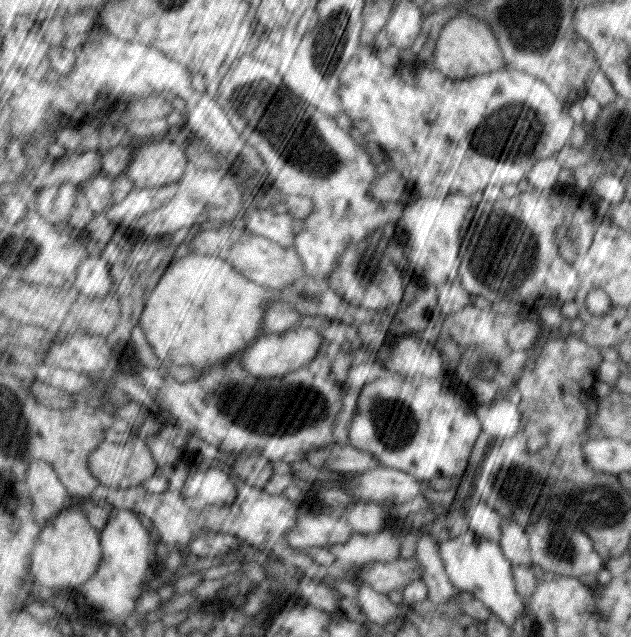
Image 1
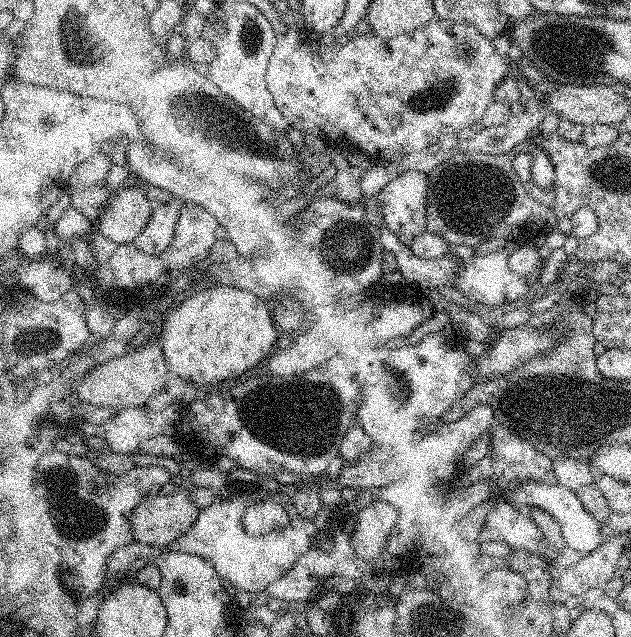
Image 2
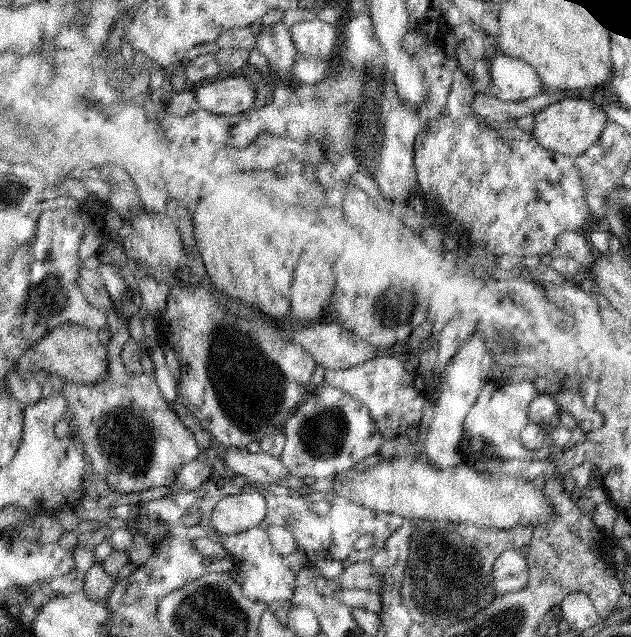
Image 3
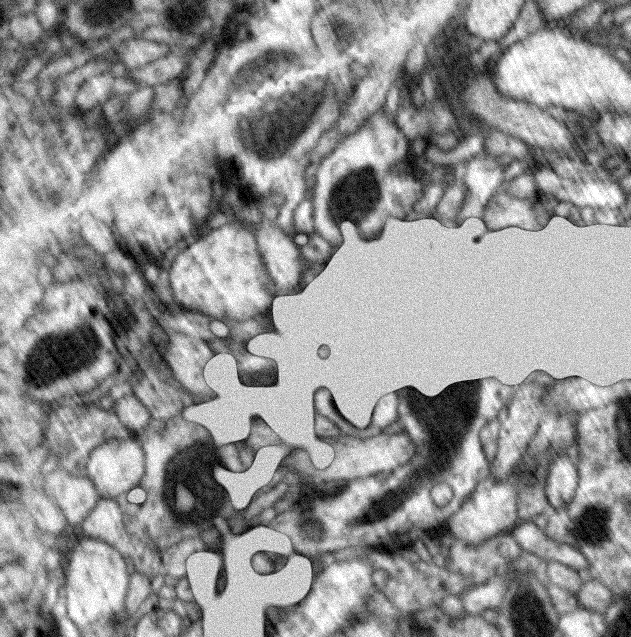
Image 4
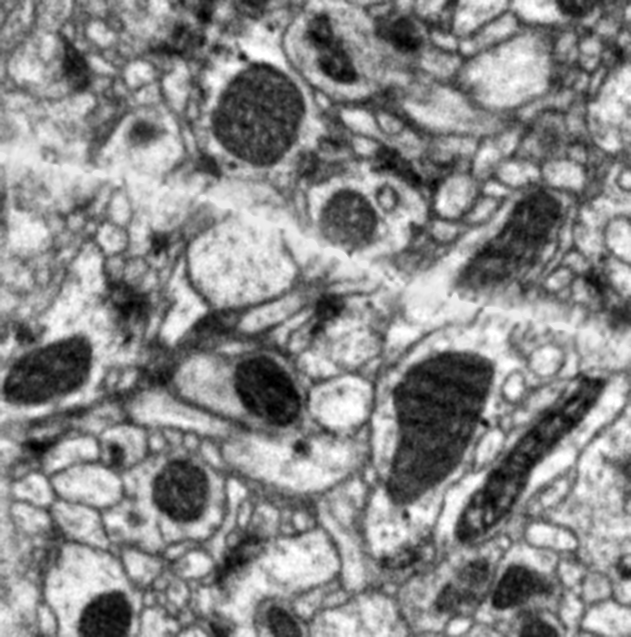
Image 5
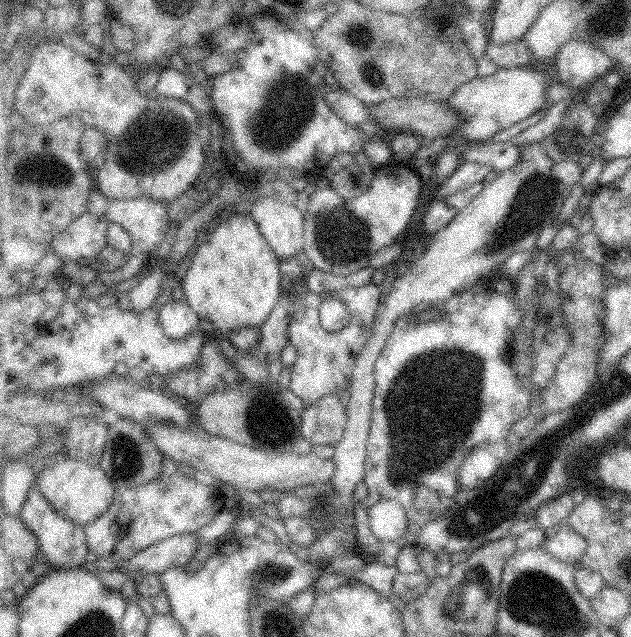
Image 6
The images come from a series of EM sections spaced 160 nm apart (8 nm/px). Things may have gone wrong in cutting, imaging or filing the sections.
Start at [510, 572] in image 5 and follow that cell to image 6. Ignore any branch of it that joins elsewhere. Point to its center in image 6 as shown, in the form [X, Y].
[541, 601]

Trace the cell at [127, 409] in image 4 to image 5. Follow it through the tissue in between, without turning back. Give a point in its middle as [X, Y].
[125, 445]

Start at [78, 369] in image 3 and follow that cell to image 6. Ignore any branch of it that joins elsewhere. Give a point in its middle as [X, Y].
[86, 494]

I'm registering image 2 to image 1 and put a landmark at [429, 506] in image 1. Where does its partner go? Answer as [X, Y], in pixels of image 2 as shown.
[448, 450]

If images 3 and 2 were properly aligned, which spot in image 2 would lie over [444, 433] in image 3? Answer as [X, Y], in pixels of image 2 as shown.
[473, 316]

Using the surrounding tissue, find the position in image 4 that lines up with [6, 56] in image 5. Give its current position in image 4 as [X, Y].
[4, 62]

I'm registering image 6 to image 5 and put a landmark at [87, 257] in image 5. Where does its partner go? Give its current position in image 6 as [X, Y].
[85, 272]

